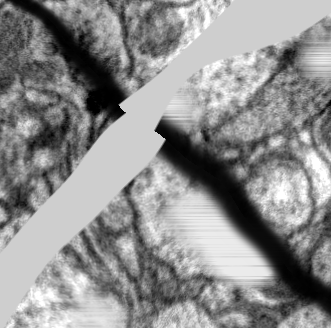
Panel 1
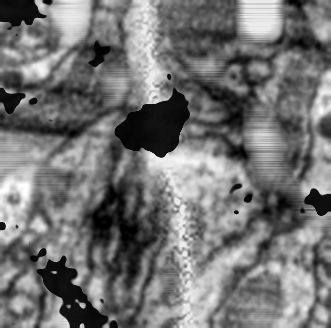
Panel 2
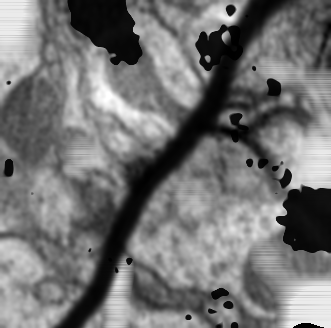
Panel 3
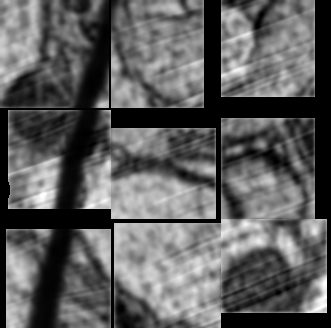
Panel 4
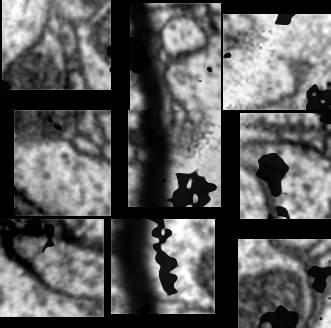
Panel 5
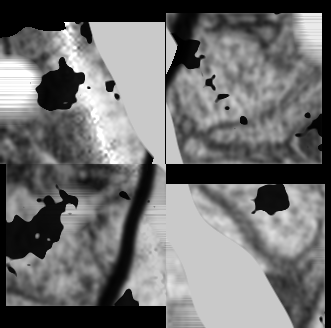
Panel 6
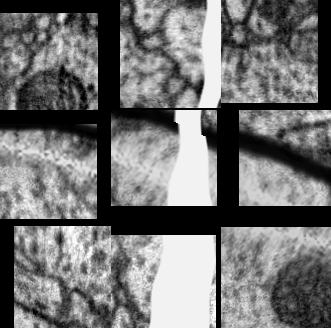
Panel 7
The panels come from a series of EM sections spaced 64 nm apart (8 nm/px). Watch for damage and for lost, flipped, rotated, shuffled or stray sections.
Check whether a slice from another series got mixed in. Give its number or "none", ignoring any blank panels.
2

